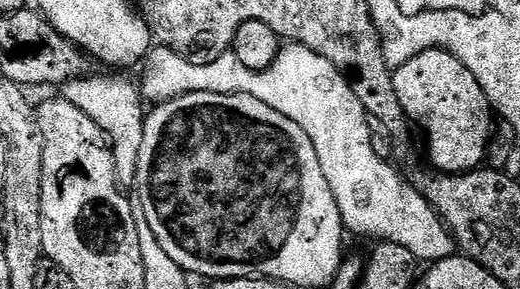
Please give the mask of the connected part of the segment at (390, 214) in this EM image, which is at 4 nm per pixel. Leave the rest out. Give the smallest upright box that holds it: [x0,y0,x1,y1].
[140,44,458,264]

